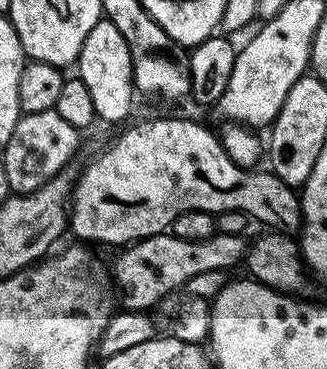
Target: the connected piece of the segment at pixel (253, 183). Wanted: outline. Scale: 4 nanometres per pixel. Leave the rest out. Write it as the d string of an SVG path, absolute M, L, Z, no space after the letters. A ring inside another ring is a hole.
M175 116L143 120L140 124L125 129L77 176L73 184L73 195L69 200L69 232L79 242L126 246L143 240L146 236L168 231L172 220L186 212L218 214L237 211L254 223L261 222L262 227L284 234L293 234L293 231L296 233L299 228L300 197L290 185L281 182L269 170L259 171L233 163L229 154L225 154L222 139L195 120L178 120Z

